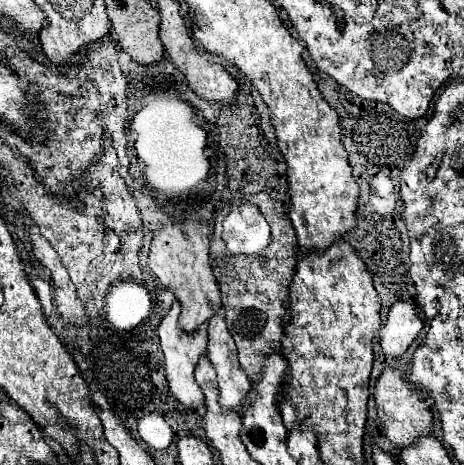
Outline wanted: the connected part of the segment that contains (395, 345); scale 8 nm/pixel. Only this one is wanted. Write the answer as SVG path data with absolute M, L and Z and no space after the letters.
M398 302L388 310L386 324L380 328L380 346L382 354L398 360L408 346L416 340L424 320L416 314L416 308L408 302Z

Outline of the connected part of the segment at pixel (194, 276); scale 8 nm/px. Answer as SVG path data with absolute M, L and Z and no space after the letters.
M182 222L166 226L154 236L152 250L148 256L150 270L166 288L174 292L176 300L180 302L182 312L178 324L188 334L206 324L222 308L220 286L212 272L214 260L210 258L210 234L212 228L202 222Z

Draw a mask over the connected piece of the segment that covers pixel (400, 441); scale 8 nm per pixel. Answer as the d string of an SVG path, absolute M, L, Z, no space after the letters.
M394 366L386 368L378 378L374 398L382 428L386 436L392 440L392 444L398 444L398 448L406 448L408 444L414 444L420 436L432 436L434 426L432 426L430 406L420 398L418 390L414 390L412 386L408 386L406 380L402 380L402 372L396 370Z

